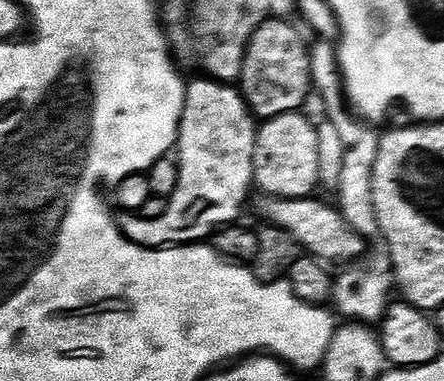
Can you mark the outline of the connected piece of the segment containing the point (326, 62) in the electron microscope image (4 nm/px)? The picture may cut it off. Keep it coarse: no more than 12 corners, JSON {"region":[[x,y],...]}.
{"region":[[310,47],[311,85],[341,135],[339,215],[378,239],[373,164],[380,135],[349,109],[339,51]]}

